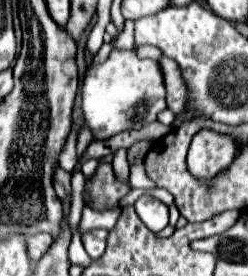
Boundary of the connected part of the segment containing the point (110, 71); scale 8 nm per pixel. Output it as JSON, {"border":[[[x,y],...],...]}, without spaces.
{"border":[[[132,49],[132,51],[112,51],[106,63],[88,67],[84,83],[82,83],[82,111],[96,139],[108,139],[128,129],[140,129],[156,121],[156,115],[164,109],[166,109],[166,89],[164,89],[164,79],[160,77],[158,61],[138,59]]]}

